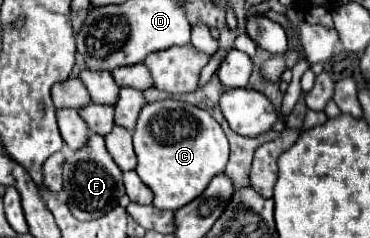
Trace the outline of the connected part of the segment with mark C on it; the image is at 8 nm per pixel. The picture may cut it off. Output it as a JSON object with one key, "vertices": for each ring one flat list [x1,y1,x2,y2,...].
{"vertices":[[173,99,149,103,141,109,133,145,139,159,137,175,155,193,153,205,171,211,199,197,209,181,225,171,229,157,229,143,221,125,207,111]]}

